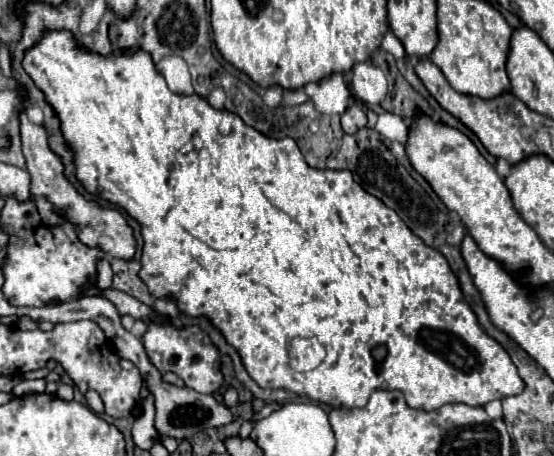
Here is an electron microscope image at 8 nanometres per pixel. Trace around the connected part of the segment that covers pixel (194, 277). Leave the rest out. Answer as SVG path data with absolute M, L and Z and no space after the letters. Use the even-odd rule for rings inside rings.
M46 30L46 32L42 34L40 42L34 44L32 48L28 48L28 50L24 52L22 66L24 66L26 74L34 80L34 84L44 92L46 102L54 108L54 112L56 112L56 116L58 116L58 120L60 120L62 136L64 136L66 144L70 144L70 150L74 152L74 168L76 168L76 178L80 180L80 184L86 188L86 192L98 194L100 198L104 198L104 200L108 200L108 202L112 202L112 204L124 208L124 210L140 224L140 234L142 234L142 238L144 238L144 248L142 248L142 258L140 258L142 268L140 268L140 274L138 274L138 276L140 276L142 282L148 286L148 292L150 292L154 298L174 298L174 300L178 302L180 312L186 314L186 316L192 316L192 318L206 316L206 318L210 320L210 324L212 324L214 328L218 328L218 330L224 334L226 342L238 350L246 372L250 374L250 378L252 378L258 386L262 386L262 388L282 388L282 390L288 390L288 392L294 392L294 394L308 396L310 400L328 404L328 406L332 406L332 408L364 408L364 406L368 404L368 398L370 398L372 392L376 392L376 390L398 390L398 392L404 394L406 404L408 404L410 408L418 408L418 410L438 410L440 406L450 404L450 402L462 402L462 404L468 404L468 406L484 406L484 404L488 404L488 402L492 402L492 400L502 400L502 398L506 398L506 396L516 396L516 394L520 394L520 392L524 390L522 378L518 376L518 368L516 368L514 362L510 360L508 352L506 352L494 338L490 338L490 336L482 330L482 326L478 324L478 318L476 318L476 314L472 312L472 308L468 306L468 302L464 300L464 294L462 294L462 290L460 290L458 278L456 278L456 274L452 272L452 268L448 266L448 260L446 260L438 250L426 246L418 236L414 236L414 234L410 232L410 228L404 224L404 220L402 220L392 208L384 206L382 200L378 200L376 196L368 194L358 182L354 182L350 170L328 170L328 168L326 168L326 170L316 170L316 168L310 168L310 166L306 164L306 160L304 160L304 156L302 156L302 152L300 152L300 148L296 146L296 142L294 142L292 138L282 138L282 140L268 138L268 136L264 136L262 132L254 130L252 126L244 124L242 118L240 118L238 114L232 114L232 112L228 112L228 110L216 110L216 108L212 108L212 106L210 106L202 96L198 96L198 94L174 94L174 92L168 88L164 76L156 70L156 64L152 62L152 56L150 56L148 52L144 52L144 50L136 50L136 52L122 52L122 50L120 50L120 52L112 52L110 56L100 56L100 54L94 54L94 52L90 52L88 48L80 46L80 44L76 42L74 34L68 32L68 30L54 30L54 32ZM310 336L316 336L318 342L326 348L326 358L322 360L322 364L320 364L318 368L314 368L314 370L310 370L310 372L296 372L296 370L292 370L292 366L290 366L290 350L288 350L288 348L290 348L290 340L292 340L292 338L310 338ZM380 344L386 344L386 346L388 346L388 356L386 356L386 360L384 360L382 372L378 374L378 372L376 372L376 362L374 362L374 358L372 358L372 350L374 350L376 346L380 346Z

